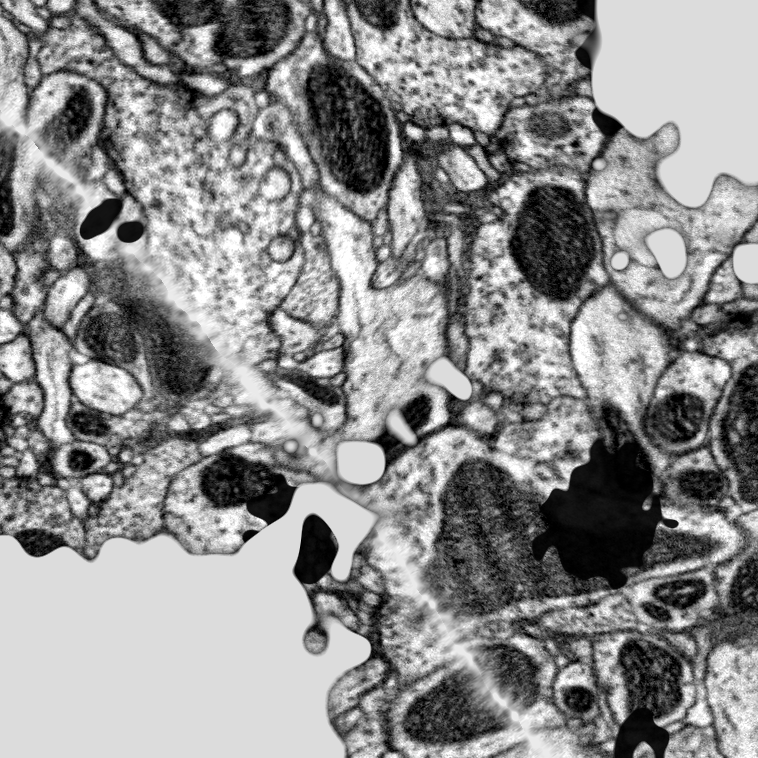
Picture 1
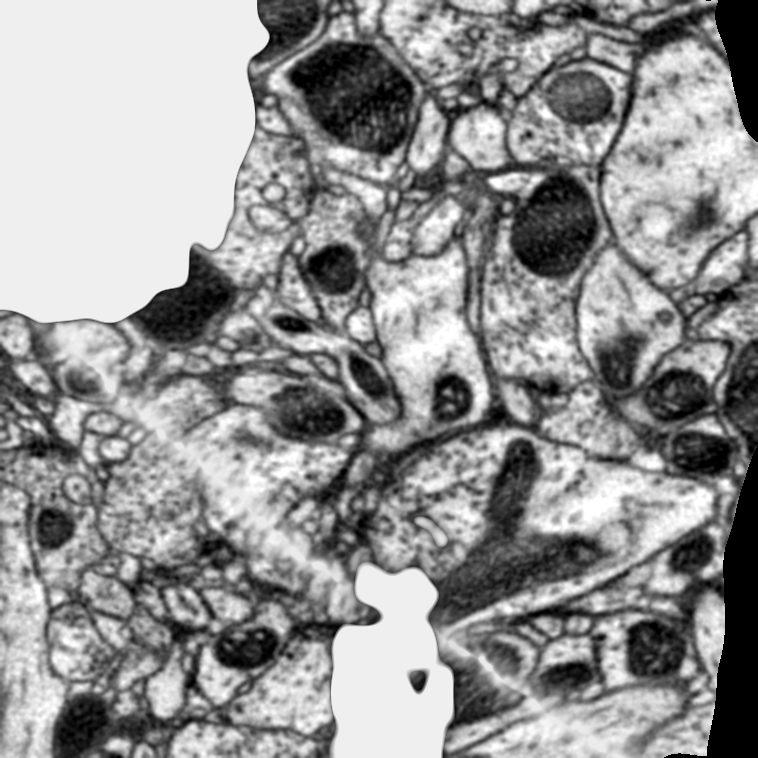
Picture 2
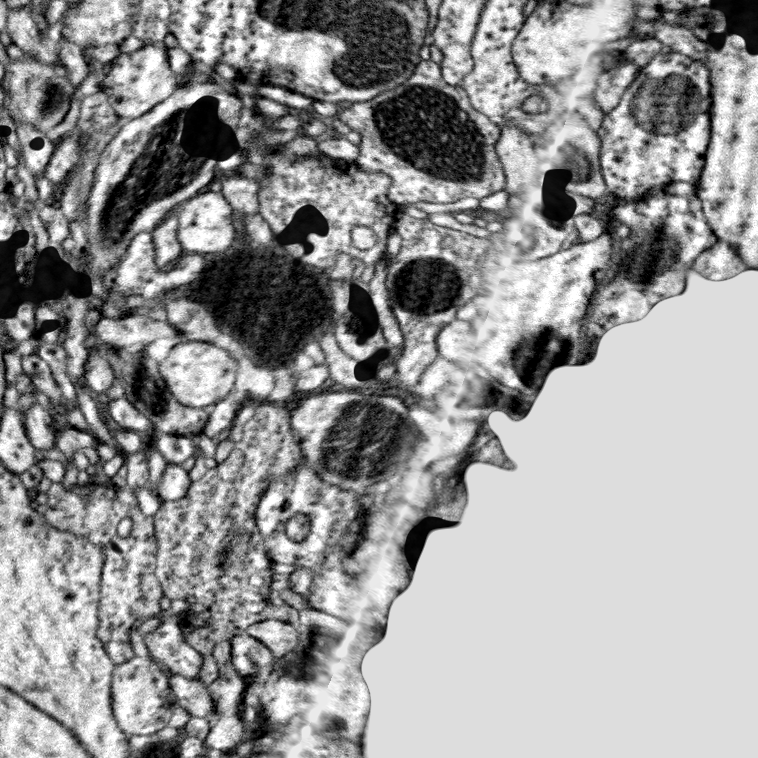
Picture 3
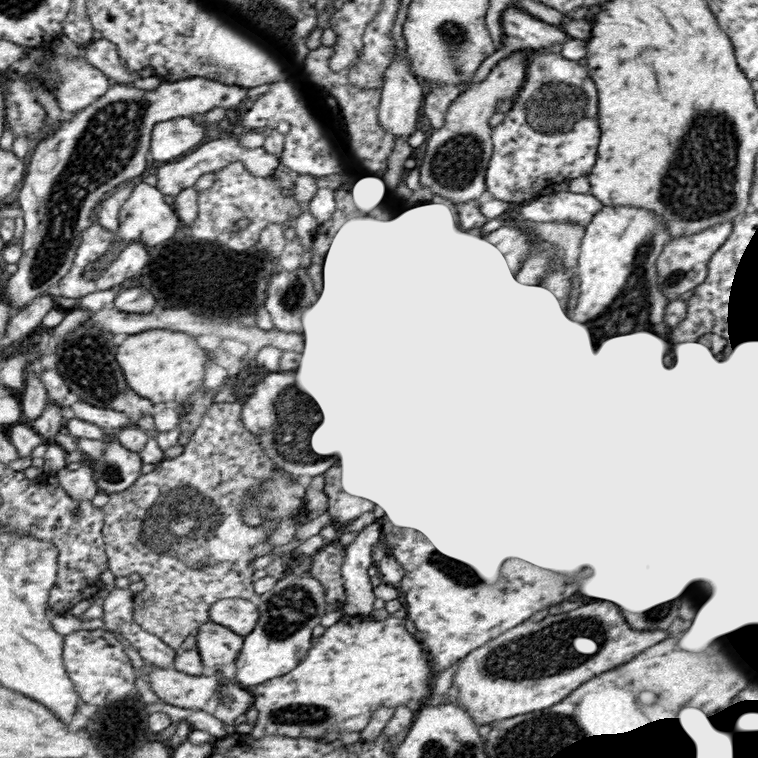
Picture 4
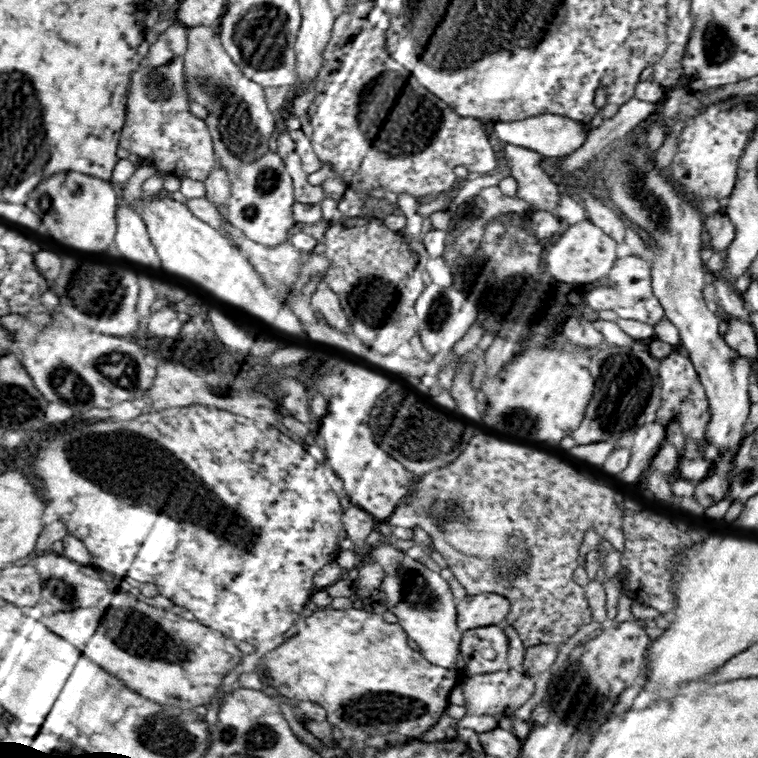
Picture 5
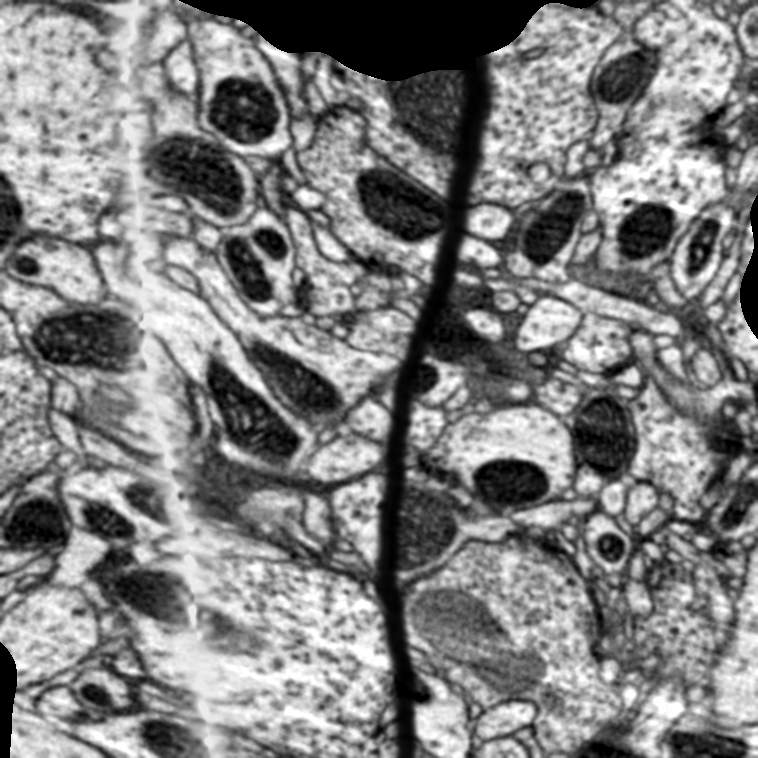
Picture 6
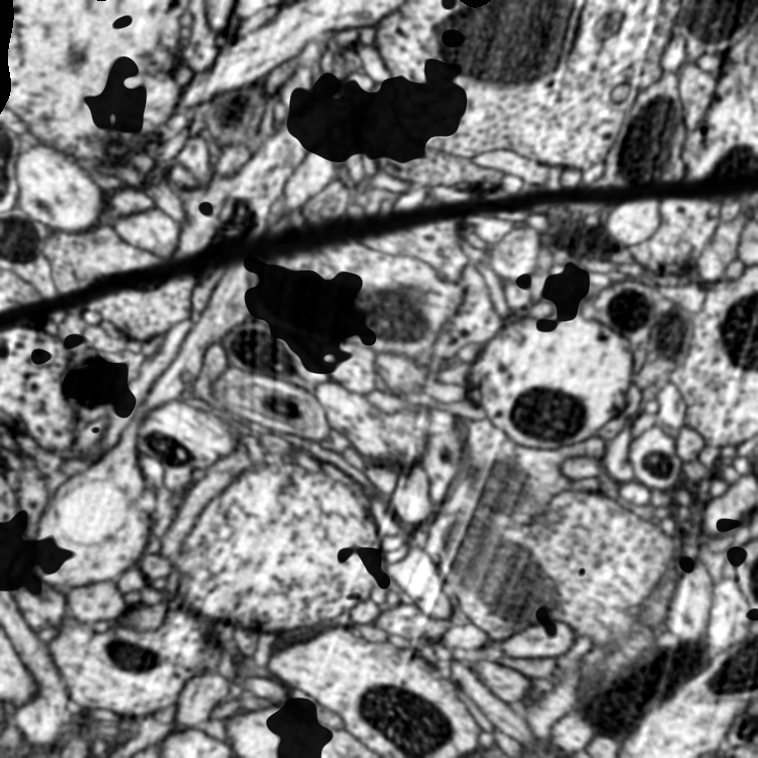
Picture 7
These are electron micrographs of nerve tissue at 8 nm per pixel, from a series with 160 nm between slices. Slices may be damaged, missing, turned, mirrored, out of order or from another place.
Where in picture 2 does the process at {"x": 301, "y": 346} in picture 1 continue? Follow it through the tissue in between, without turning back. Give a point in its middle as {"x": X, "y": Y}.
{"x": 294, "y": 292}

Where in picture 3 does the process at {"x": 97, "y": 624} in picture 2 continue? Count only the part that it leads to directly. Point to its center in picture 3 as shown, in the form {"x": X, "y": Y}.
{"x": 191, "y": 695}

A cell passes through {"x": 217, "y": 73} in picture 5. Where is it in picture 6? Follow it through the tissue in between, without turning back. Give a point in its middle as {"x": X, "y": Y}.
{"x": 186, "y": 163}

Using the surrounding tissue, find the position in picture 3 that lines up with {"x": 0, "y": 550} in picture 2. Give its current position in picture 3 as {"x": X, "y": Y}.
{"x": 65, "y": 611}

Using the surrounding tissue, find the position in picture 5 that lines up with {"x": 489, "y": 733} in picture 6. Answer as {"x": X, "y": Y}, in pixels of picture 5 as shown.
{"x": 467, "y": 624}

